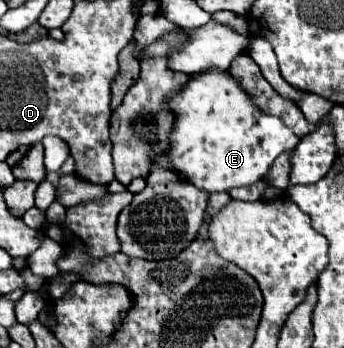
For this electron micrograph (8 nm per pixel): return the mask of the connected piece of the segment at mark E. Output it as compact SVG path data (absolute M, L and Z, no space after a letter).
M202 71L196 73L180 91L174 93L168 101L170 109L176 113L176 123L170 133L170 159L174 163L174 169L194 183L198 189L206 193L218 193L218 191L230 191L232 187L246 187L256 181L260 181L272 161L288 151L294 149L294 145L300 141L278 117L264 115L250 97L240 89L240 85L228 75L228 71Z

